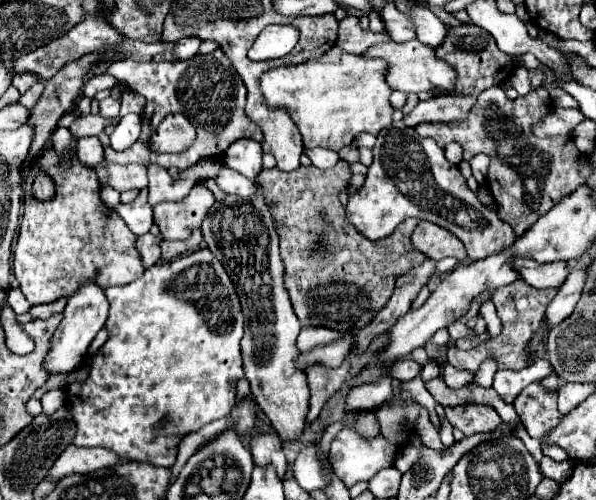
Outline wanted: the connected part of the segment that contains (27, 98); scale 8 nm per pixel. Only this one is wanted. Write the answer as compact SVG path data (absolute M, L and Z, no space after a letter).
M39 81L39 83L35 83L27 93L23 93L21 95L21 99L19 99L19 103L25 107L25 109L33 109L35 107L35 103L37 103L37 99L41 97L41 93L43 93L43 81Z

